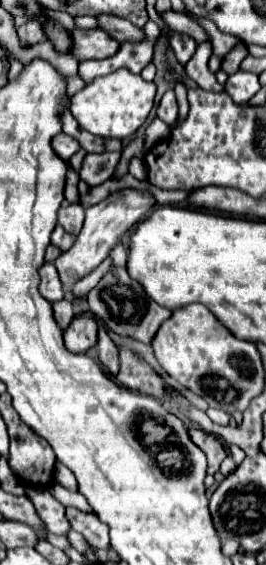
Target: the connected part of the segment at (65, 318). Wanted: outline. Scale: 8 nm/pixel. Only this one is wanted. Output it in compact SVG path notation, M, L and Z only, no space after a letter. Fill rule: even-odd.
M68 300L56 302L56 304L54 304L54 318L56 318L58 326L60 326L62 330L66 330L66 328L68 328L68 324L72 322L72 318L74 318L74 310L72 310L72 304L70 304Z

